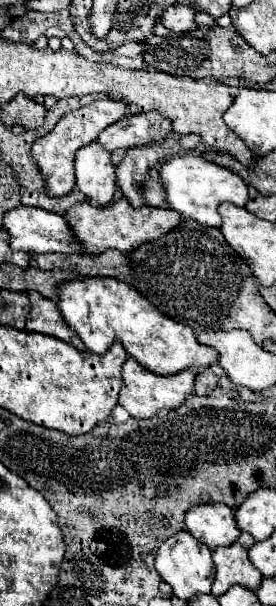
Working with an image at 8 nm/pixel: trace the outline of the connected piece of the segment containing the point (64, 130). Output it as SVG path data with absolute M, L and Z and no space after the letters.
M101 99L101 101L95 101L93 105L87 105L87 107L81 107L77 111L67 113L49 135L45 135L37 143L33 143L31 153L33 153L33 159L37 161L43 177L45 177L47 193L51 197L63 197L63 195L73 191L73 187L75 187L75 169L73 169L75 151L89 145L91 141L95 141L103 129L107 129L115 121L123 119L125 115L129 115L129 109L125 103L119 103L113 99Z

